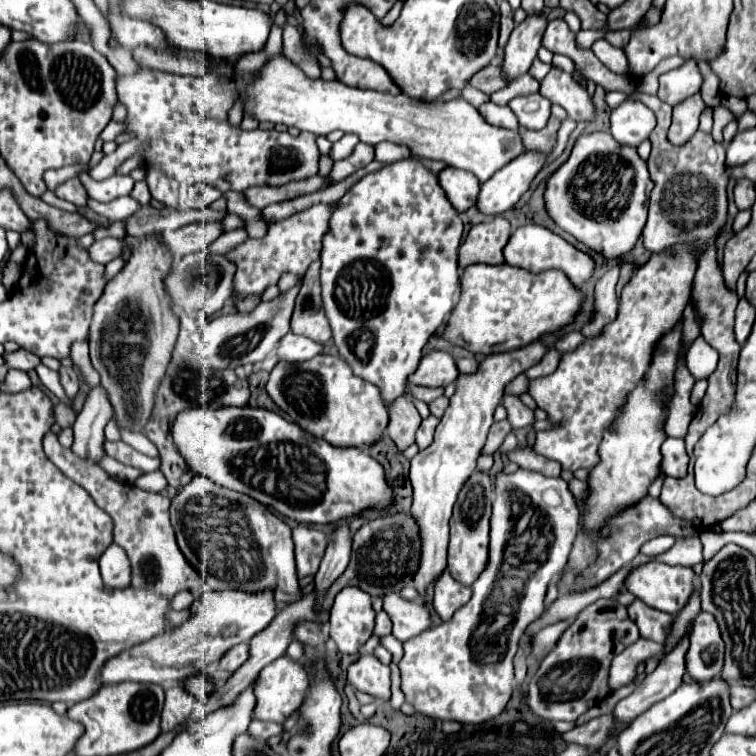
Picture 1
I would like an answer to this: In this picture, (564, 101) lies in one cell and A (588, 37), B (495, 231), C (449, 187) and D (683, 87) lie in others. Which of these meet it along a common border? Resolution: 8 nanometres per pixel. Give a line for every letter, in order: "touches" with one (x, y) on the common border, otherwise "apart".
A: apart
B: apart
C: apart
D: apart

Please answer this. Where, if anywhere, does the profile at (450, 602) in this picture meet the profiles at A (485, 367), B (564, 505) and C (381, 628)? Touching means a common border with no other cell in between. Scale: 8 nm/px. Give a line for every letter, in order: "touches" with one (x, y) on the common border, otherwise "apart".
A: touches (439, 575)
B: touches (461, 607)
C: apart

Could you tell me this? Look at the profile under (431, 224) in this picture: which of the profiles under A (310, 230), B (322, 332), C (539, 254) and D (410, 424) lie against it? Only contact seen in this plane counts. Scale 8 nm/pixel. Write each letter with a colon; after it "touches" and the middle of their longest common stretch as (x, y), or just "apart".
A: touches (324, 234)
B: touches (323, 303)
C: apart
D: touches (394, 400)

